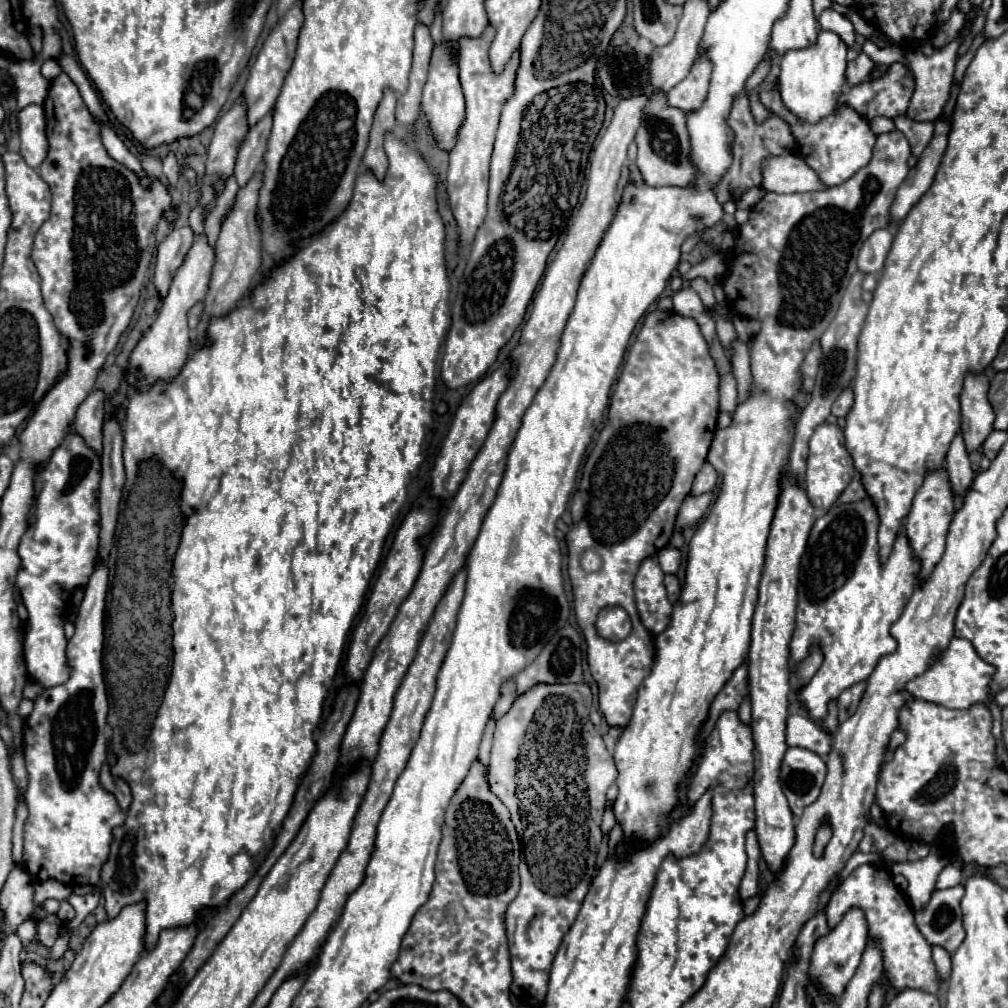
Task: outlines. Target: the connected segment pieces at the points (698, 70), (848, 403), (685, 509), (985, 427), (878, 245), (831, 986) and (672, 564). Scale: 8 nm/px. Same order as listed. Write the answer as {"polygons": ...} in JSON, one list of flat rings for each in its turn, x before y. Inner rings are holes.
{"polygons":[[[698,58,690,70,690,74,668,92,670,106,678,106,684,112,698,110,704,102,710,82,710,62,706,58]],[[848,388,848,390,844,390,844,392,838,396,838,400,834,402,832,414,838,416,838,418,842,418,842,416,846,416,846,414,850,412,852,404,854,404,854,394,852,394,852,390]],[[700,494,700,496,688,496,680,510,678,510,678,516,676,516,676,526,674,530,676,532,682,532,686,528,694,528,698,524,698,520,706,514,708,506,710,506,710,500,712,500,712,494]],[[970,372,964,380,964,390,960,396,962,404,962,436,966,438,968,450,976,450,994,430,994,408,988,402,988,376]],[[888,228,874,230,874,234,864,242,858,254,858,270,866,274,878,274,884,268,884,260,892,246,892,238,894,234]],[[850,908,826,936,820,936,816,940,814,950,812,950,812,960,810,960,812,982,818,982,818,986,822,990,826,990,828,994,832,994,834,998,840,996,862,960,862,950,866,948,866,938,868,938,868,922,866,922,864,912,860,908]],[[662,548,658,552,658,562,666,574,674,574,680,566,680,552,674,548]]]}

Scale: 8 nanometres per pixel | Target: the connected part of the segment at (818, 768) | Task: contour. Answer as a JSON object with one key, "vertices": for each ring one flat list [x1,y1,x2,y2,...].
{"vertices":[[802,748,786,750,780,766,780,784,790,802,794,820,820,796,824,776,826,764,818,754]]}

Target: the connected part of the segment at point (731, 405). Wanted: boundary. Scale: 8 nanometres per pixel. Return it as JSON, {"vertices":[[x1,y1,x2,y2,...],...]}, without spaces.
{"vertices":[[730,372,730,374,720,378,720,410,732,414,734,408,736,408,736,402,738,402,736,380,734,380,734,376]]}

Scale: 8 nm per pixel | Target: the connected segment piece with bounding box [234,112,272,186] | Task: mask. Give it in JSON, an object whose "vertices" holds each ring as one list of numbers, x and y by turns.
{"vertices":[[268,112,264,118,260,118,252,130,248,132,246,140,240,146,238,162,234,168,234,176,240,186,244,186,252,174,262,166,262,158,266,152,266,142,272,132,272,112]]}

